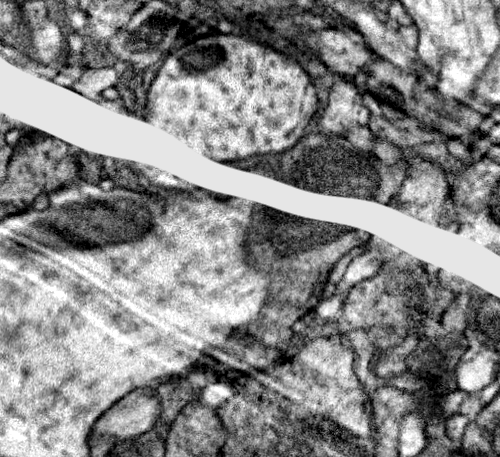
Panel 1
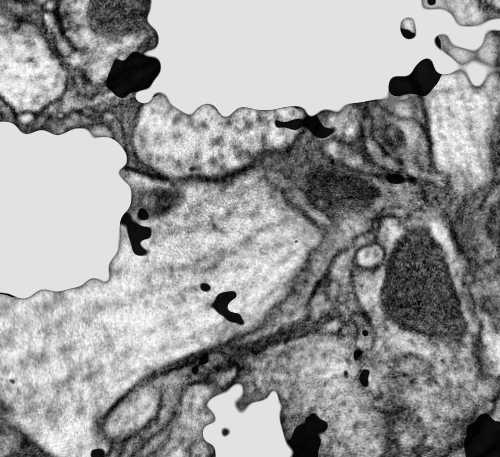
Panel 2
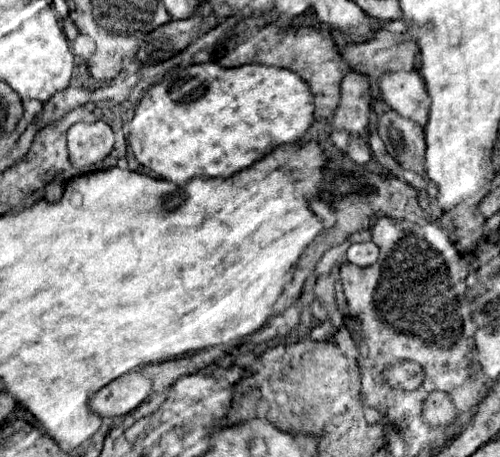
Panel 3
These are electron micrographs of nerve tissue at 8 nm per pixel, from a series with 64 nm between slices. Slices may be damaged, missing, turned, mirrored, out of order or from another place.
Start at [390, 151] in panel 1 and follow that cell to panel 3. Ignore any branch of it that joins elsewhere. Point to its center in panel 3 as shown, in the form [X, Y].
[359, 152]

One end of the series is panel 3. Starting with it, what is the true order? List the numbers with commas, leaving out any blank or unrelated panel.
3, 2, 1

